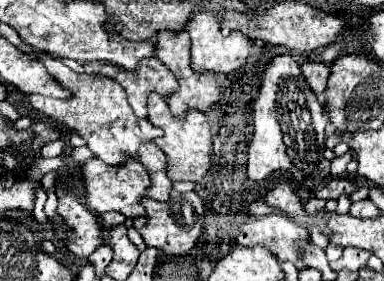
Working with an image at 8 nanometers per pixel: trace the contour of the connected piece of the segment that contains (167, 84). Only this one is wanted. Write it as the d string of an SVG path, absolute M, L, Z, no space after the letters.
M155 56L149 60L143 60L139 70L123 70L121 66L111 66L107 62L87 62L83 68L87 74L95 72L95 74L101 74L119 82L125 88L129 104L139 118L147 116L147 96L151 92L159 92L161 96L167 96L177 90L175 76Z

